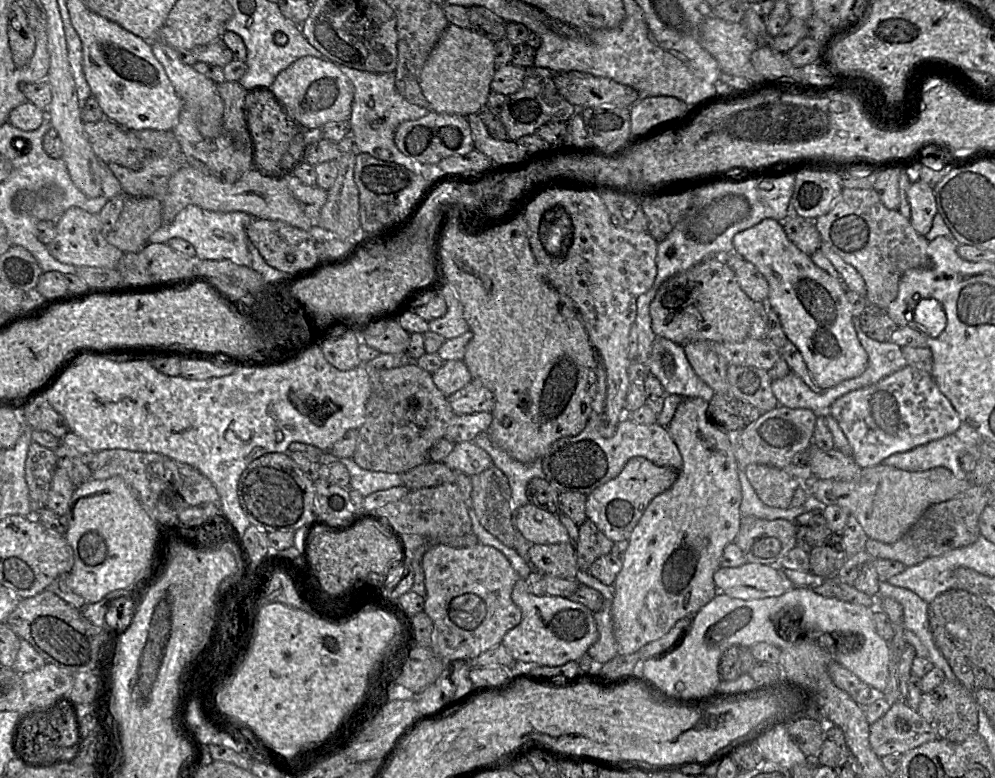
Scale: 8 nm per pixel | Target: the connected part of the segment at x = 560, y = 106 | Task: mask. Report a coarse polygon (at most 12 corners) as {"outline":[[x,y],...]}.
{"outline":[[526,68],[524,84],[499,114],[511,141],[578,107],[558,91],[555,73]]}

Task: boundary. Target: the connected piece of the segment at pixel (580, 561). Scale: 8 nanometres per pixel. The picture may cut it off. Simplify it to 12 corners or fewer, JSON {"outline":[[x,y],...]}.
{"outline":[[587,518],[575,543],[578,569],[588,571],[614,542]]}

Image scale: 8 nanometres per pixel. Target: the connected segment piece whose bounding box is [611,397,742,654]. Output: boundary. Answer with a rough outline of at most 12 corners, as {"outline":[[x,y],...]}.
{"outline":[[684,398],[682,467],[628,539],[618,654],[716,594],[740,529],[735,434]]}

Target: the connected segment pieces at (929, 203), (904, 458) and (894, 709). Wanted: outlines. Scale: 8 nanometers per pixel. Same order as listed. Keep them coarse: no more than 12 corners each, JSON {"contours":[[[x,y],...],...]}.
{"contours":[[[911,183],[910,223],[925,236],[938,213],[934,189]],[[953,433],[882,464],[912,472],[944,467],[969,480],[959,457],[974,450]],[[902,700],[869,726],[879,758],[940,739]]]}

